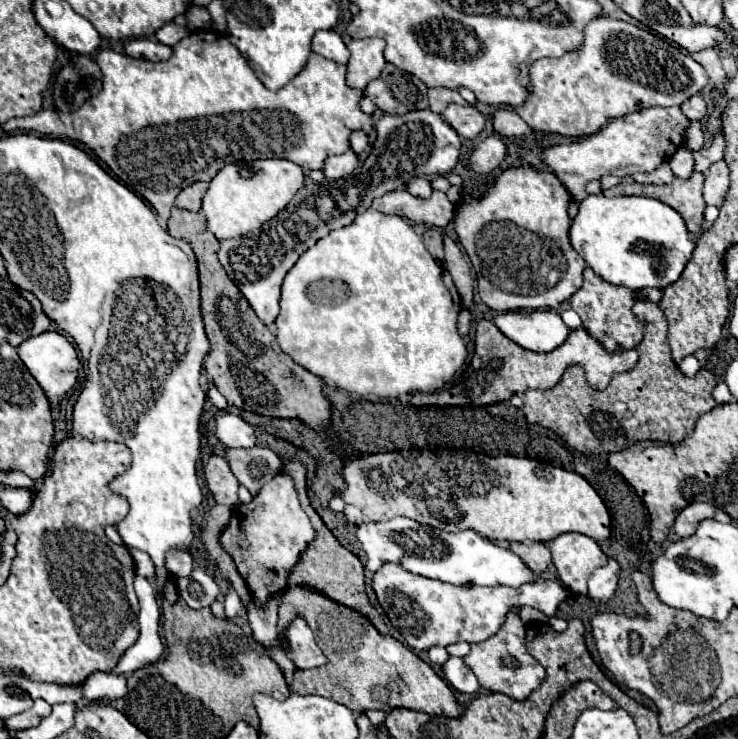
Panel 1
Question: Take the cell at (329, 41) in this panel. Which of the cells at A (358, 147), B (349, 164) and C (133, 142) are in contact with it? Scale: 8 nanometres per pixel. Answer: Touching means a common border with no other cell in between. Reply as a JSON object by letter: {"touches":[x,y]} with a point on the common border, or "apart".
{"A":"apart","B":"apart","C":{"touches":[329,59]}}

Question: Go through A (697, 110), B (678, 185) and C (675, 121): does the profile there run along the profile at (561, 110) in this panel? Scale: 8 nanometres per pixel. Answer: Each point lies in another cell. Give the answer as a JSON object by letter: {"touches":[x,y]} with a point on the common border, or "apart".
{"A":{"touches":[691,97]},"B":"apart","C":{"touches":[622,115]}}

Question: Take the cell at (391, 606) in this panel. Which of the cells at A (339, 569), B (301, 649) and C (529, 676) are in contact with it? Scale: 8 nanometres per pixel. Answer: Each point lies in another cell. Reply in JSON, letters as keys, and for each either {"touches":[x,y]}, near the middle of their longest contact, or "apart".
{"A":{"touches":[386,617]},"B":"apart","C":{"touches":[497,630]}}

